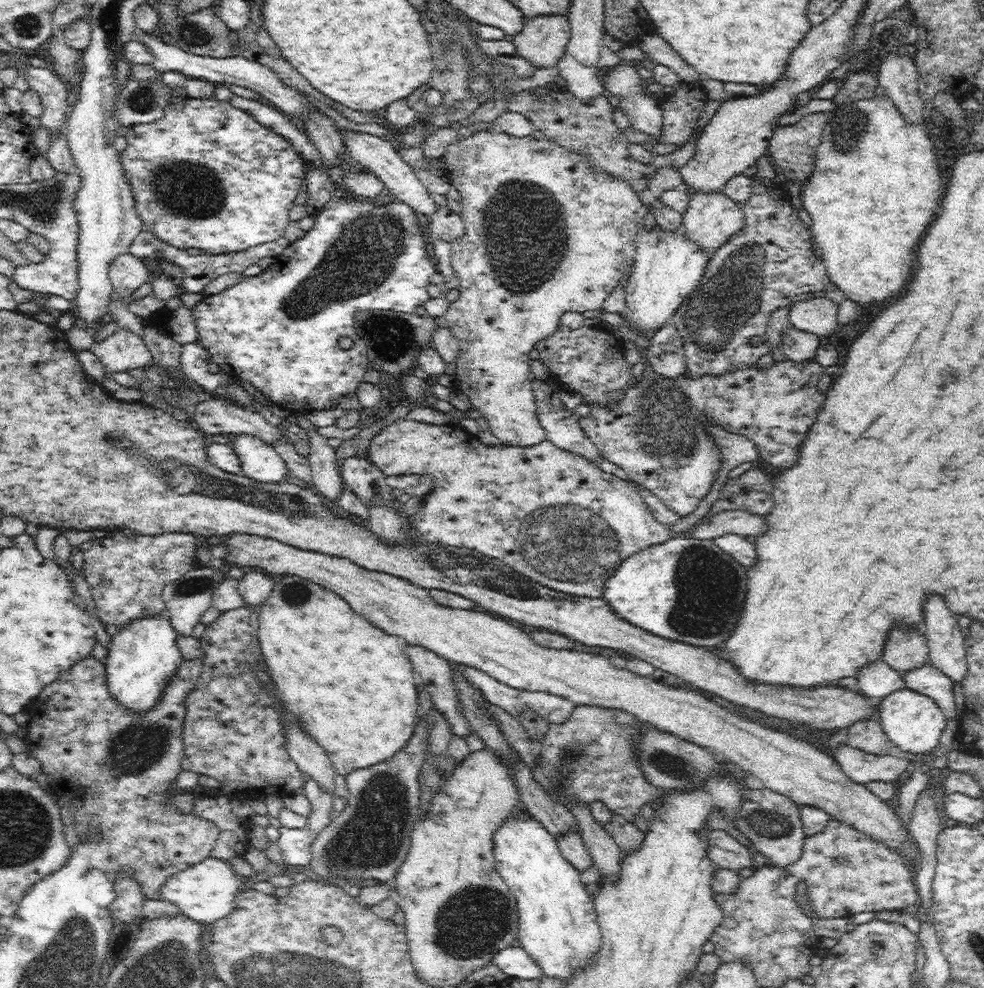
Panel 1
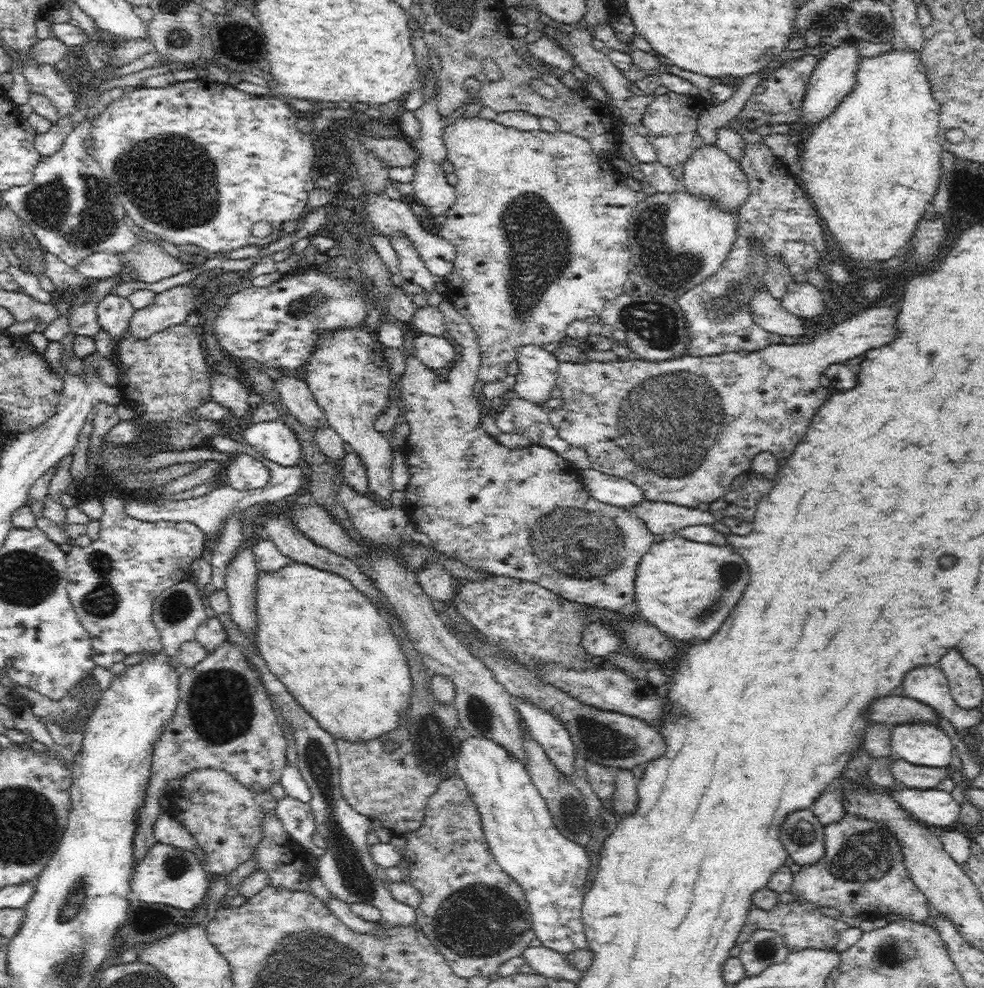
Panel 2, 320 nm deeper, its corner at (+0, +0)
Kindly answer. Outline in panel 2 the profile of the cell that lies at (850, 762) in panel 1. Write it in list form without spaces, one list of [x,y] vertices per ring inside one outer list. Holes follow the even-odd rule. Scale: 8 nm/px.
[[[892,759],[892,768],[890,769],[892,769],[897,786],[915,789],[935,788],[940,784],[940,780],[949,776],[946,767],[925,767],[902,759]]]

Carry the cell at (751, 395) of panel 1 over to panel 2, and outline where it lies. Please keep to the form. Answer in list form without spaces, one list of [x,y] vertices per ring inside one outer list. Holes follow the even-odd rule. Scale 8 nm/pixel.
[[[880,306],[866,308],[864,312],[858,312],[854,316],[843,319],[822,330],[808,343],[785,344],[778,343],[767,346],[763,350],[752,353],[724,352],[724,354],[714,356],[690,356],[685,355],[676,359],[664,360],[660,362],[649,361],[634,356],[619,359],[611,362],[586,361],[585,363],[559,362],[557,370],[556,387],[560,389],[562,405],[556,409],[549,409],[549,421],[557,430],[560,438],[569,442],[572,446],[583,448],[588,455],[590,466],[607,475],[624,477],[632,484],[639,486],[644,491],[644,496],[651,501],[664,501],[696,508],[701,502],[714,502],[722,498],[731,488],[735,478],[742,472],[750,469],[752,460],[760,452],[771,452],[778,460],[788,458],[794,448],[798,446],[800,440],[804,438],[810,422],[816,414],[816,410],[828,400],[830,389],[823,389],[820,385],[820,376],[825,374],[825,370],[833,364],[844,363],[846,360],[864,355],[866,350],[880,348],[888,342],[894,342],[898,338],[896,330],[896,318],[898,318],[898,308],[892,306]]]

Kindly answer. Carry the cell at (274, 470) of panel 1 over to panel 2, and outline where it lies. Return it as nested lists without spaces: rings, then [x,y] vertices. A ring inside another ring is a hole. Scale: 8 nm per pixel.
[[[282,419],[269,420],[266,422],[244,423],[243,443],[248,443],[256,448],[262,456],[280,465],[294,466],[300,464],[300,444],[294,436],[294,432],[284,424]]]

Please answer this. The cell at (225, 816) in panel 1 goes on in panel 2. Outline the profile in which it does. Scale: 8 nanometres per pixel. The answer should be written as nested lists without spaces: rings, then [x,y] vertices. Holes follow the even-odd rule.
[[[201,768],[189,772],[181,781],[180,788],[171,795],[171,802],[176,806],[174,817],[192,834],[198,846],[205,852],[201,865],[208,873],[224,874],[232,872],[253,856],[254,848],[264,838],[262,819],[267,812],[274,811],[279,800],[269,790],[252,791],[240,784],[232,775],[218,768]]]

